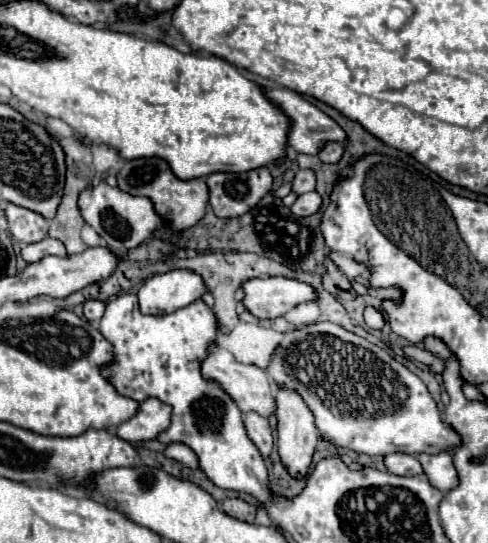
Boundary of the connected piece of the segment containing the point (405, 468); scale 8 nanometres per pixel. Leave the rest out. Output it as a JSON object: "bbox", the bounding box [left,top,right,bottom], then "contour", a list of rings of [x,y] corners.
{"bbox":[384,453,422,475],"contour":[[[392,453],[392,455],[384,457],[384,463],[386,463],[388,471],[394,475],[420,475],[422,473],[422,465],[418,463],[418,459],[414,455]]]}

